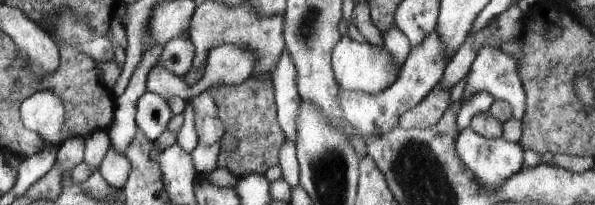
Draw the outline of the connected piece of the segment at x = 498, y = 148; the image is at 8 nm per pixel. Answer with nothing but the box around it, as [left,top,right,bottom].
[455,128,524,188]

